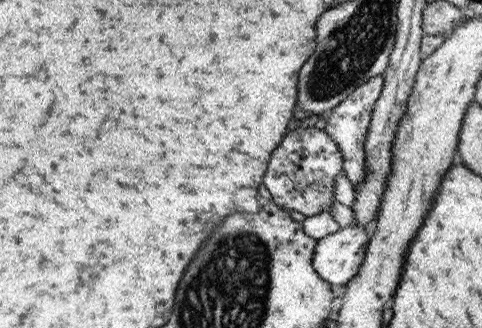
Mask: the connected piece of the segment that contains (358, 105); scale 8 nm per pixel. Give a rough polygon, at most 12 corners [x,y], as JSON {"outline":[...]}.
{"outline":[[370,78],[326,114],[346,178],[369,176],[367,136],[385,78]]}

